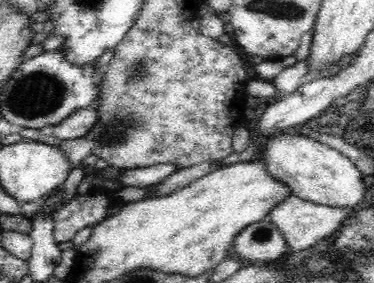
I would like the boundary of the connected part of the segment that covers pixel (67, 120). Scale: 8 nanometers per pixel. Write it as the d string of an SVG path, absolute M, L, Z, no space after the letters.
M95 105L74 110L53 127L53 133L62 141L74 140L86 135L98 121L98 110Z

